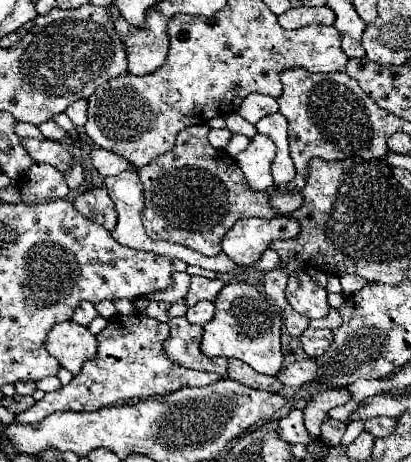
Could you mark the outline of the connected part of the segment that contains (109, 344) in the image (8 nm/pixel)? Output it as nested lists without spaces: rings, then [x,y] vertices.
[[[134,312],[132,316],[112,316],[108,320],[108,326],[100,334],[96,334],[98,352],[94,358],[84,362],[82,372],[74,376],[68,386],[62,386],[56,392],[46,392],[46,396],[30,410],[18,414],[16,422],[36,424],[54,412],[98,410],[118,400],[156,398],[162,394],[170,394],[182,386],[208,386],[220,380],[220,376],[212,372],[188,370],[168,360],[162,349],[169,336],[169,330],[168,324],[162,324],[140,312]]]

